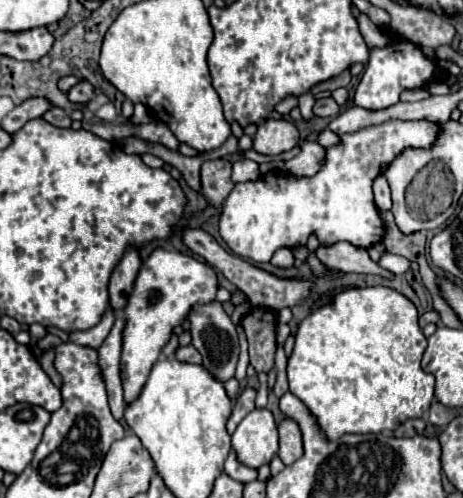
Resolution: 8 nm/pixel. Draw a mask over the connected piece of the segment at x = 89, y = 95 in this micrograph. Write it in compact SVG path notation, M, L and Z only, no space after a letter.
M80 80L80 82L78 82L76 86L72 86L70 92L68 92L68 100L70 100L70 102L86 104L86 102L92 100L92 98L94 98L94 88L92 88L92 84L86 82L86 80Z

